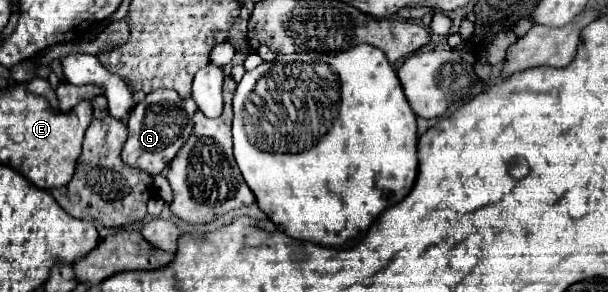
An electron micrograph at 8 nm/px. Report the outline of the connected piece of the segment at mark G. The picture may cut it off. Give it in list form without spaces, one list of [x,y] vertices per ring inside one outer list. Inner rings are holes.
[[[157,89],[149,93],[141,103],[135,105],[135,109],[129,115],[129,137],[123,147],[123,161],[129,167],[137,167],[141,171],[147,171],[151,175],[161,173],[171,159],[177,155],[181,145],[189,139],[193,131],[193,113],[197,111],[195,101],[179,97],[177,91],[171,89]]]

